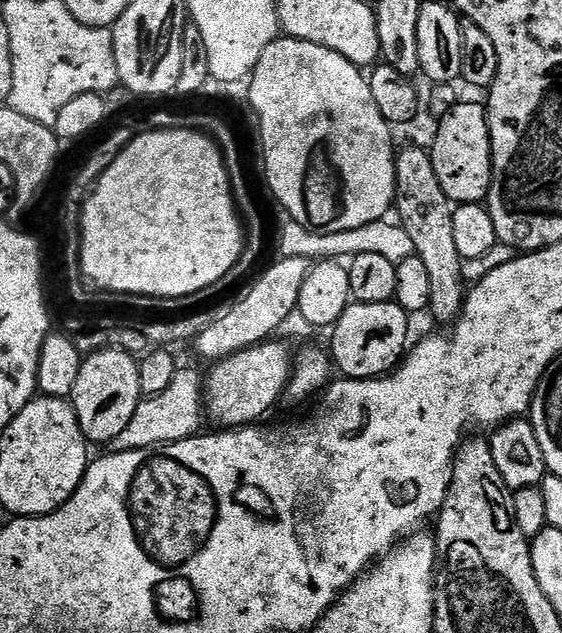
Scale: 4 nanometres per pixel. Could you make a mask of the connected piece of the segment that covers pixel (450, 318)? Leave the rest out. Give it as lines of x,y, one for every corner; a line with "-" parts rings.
409,146
406,150
396,151
397,163
397,196
395,199
395,214
399,225
411,236
415,243
416,255
423,260
431,279
431,300
427,311
437,322
452,324
461,315
465,307
467,285
461,275
463,260
459,256
459,248
455,248
453,229
454,203
443,192
443,184
439,184
439,176
435,176
435,164
432,153
421,146

